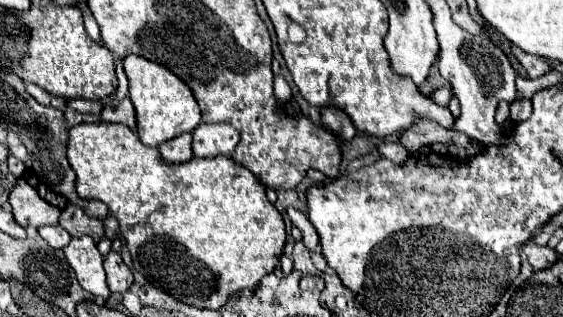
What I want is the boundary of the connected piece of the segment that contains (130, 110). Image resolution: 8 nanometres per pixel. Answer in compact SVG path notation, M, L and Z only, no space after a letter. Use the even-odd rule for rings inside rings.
M126 96L124 100L116 102L116 104L108 104L102 108L100 112L104 122L120 122L126 124L130 130L136 130L136 116L134 116L134 106L130 102L130 98Z

